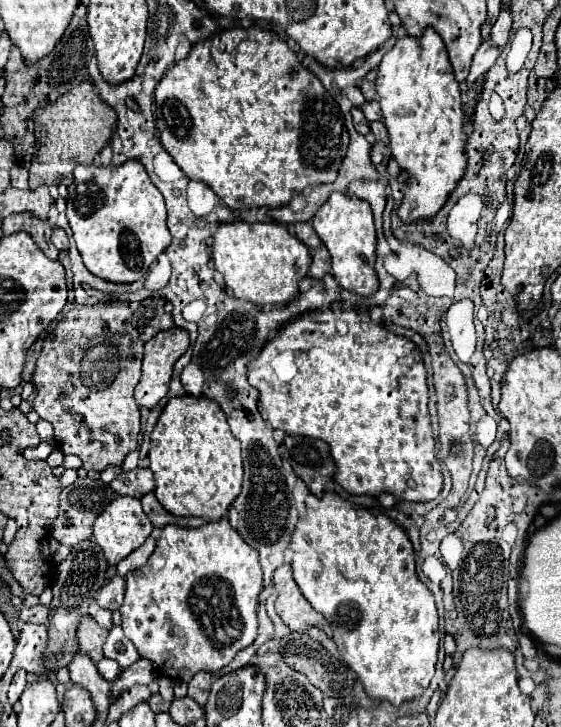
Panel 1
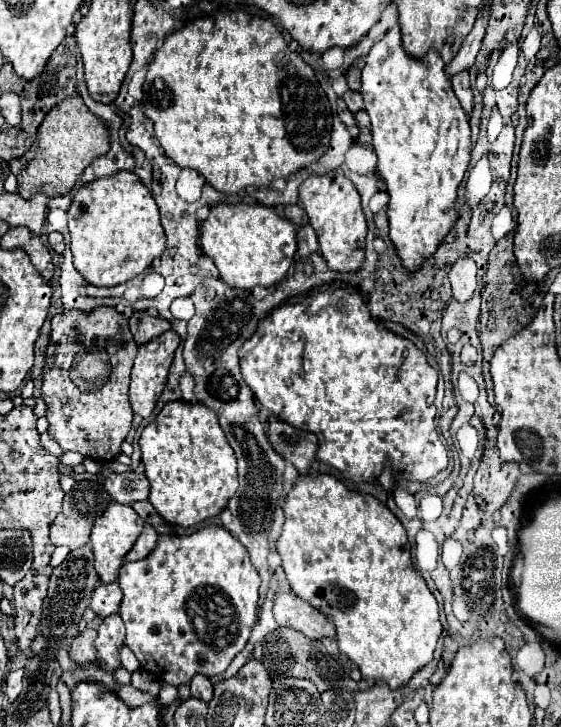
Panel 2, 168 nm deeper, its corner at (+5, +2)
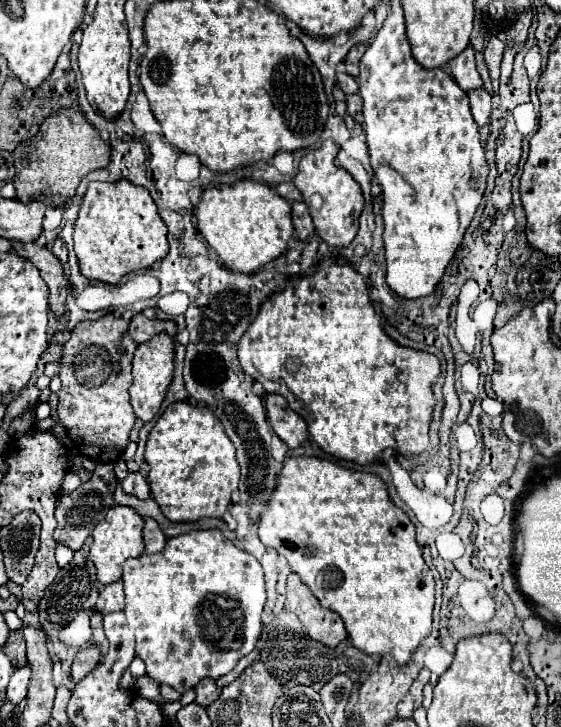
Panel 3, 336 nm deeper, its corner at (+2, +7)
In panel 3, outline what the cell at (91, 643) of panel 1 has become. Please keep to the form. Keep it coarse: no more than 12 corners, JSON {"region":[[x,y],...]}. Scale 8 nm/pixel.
{"region":[[84,646],[72,660],[80,682],[100,662],[96,646]]}

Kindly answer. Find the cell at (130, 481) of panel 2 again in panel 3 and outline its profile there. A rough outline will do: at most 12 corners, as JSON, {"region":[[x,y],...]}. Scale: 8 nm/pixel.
{"region":[[140,472],[122,480],[122,490],[140,500],[150,498],[150,488]]}

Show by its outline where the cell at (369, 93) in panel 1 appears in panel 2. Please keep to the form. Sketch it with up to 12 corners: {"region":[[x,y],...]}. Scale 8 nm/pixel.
{"region":[[357,59],[345,73],[349,89],[361,89],[365,59]]}

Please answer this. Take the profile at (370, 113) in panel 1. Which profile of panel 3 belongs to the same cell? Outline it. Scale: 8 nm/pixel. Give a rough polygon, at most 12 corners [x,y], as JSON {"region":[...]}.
{"region":[[342,70],[336,74],[344,94],[356,94],[358,82]]}

